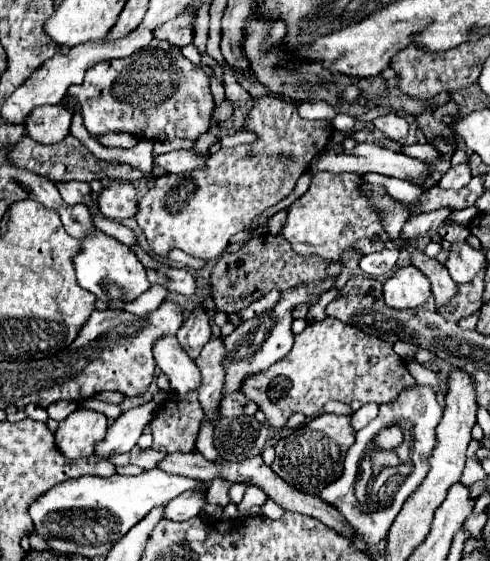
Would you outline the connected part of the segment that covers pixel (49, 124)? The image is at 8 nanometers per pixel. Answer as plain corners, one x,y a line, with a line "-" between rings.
41,105
27,121
27,135
39,143
57,143
69,133
73,111
67,105

